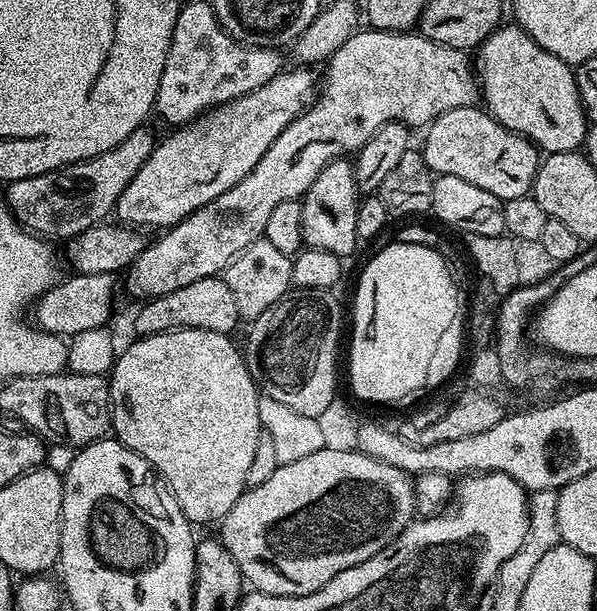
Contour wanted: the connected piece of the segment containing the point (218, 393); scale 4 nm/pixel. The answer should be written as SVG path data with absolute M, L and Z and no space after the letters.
M181 327L179 331L144 335L135 340L123 355L121 352L115 358L114 370L108 376L113 438L144 457L161 475L191 525L217 524L247 490L248 469L263 431L258 384L246 368L239 344L237 347L230 335Z

